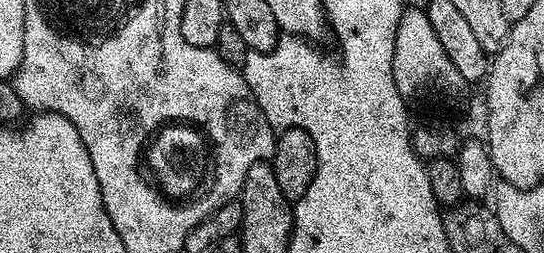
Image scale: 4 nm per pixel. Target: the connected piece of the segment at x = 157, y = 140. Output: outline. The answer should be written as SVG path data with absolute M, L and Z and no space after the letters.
M166 125L155 131L144 152L144 163L150 166L149 178L159 192L168 193L174 201L205 195L214 181L216 170L213 146L201 130L190 125Z

